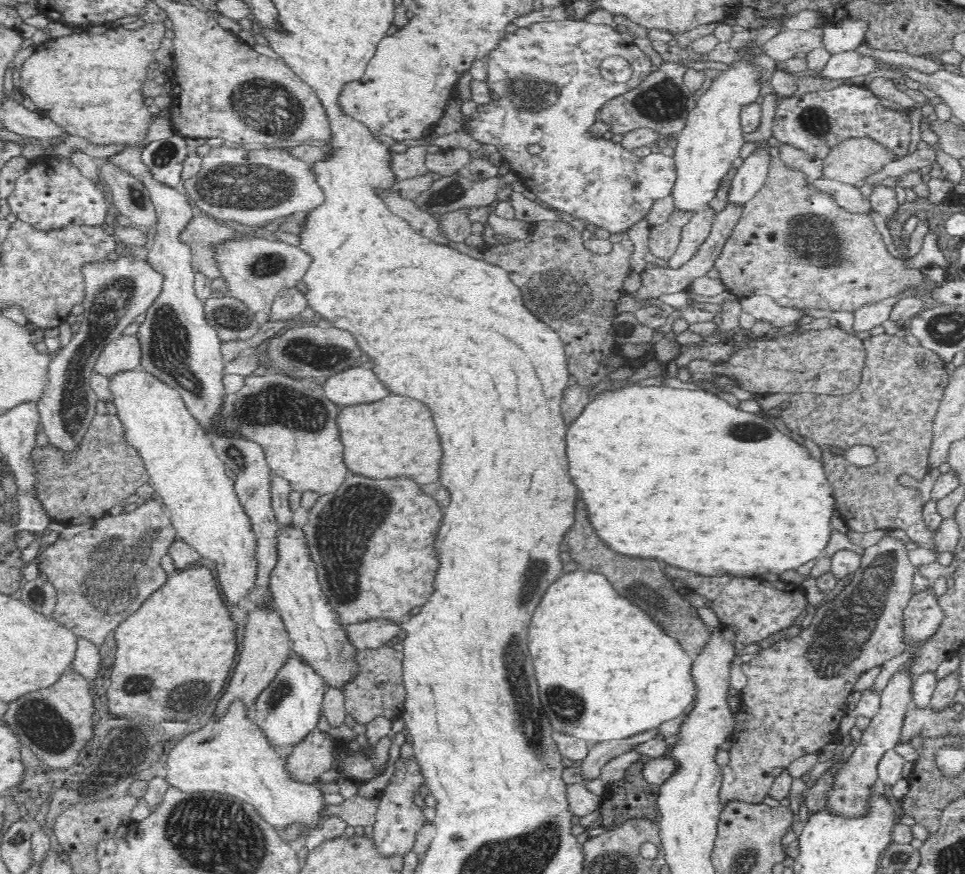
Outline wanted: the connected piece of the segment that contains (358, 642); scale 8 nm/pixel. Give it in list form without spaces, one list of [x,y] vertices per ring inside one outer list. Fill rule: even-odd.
[[[370,620],[362,623],[342,624],[345,639],[356,650],[373,649],[398,636],[398,626],[388,621]]]

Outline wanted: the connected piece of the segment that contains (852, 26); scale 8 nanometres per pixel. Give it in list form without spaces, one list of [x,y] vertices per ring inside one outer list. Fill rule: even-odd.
[[[845,19],[839,23],[825,24],[819,29],[821,46],[828,54],[838,51],[858,50],[863,37],[865,24],[860,20]]]

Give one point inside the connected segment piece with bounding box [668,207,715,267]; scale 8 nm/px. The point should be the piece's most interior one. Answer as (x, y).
(693, 234)

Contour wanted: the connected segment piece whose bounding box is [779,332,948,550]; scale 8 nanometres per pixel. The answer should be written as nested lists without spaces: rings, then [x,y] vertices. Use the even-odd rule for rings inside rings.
[[[872,334],[863,339],[864,362],[860,368],[860,378],[855,387],[841,395],[815,396],[803,393],[790,393],[790,405],[780,410],[780,422],[794,430],[800,439],[800,432],[806,434],[812,442],[822,450],[824,474],[831,488],[834,508],[846,522],[846,526],[858,532],[872,530],[904,530],[911,542],[916,542],[920,548],[932,550],[936,548],[936,531],[924,521],[922,509],[924,498],[918,484],[906,486],[904,477],[908,475],[920,483],[930,469],[929,450],[933,439],[933,414],[938,406],[939,388],[947,375],[944,361],[940,356],[924,346],[909,346],[904,338],[894,334]],[[853,442],[862,442],[874,447],[877,462],[864,467],[854,467],[842,460],[840,454],[834,454],[830,446],[840,446],[840,449]]]

